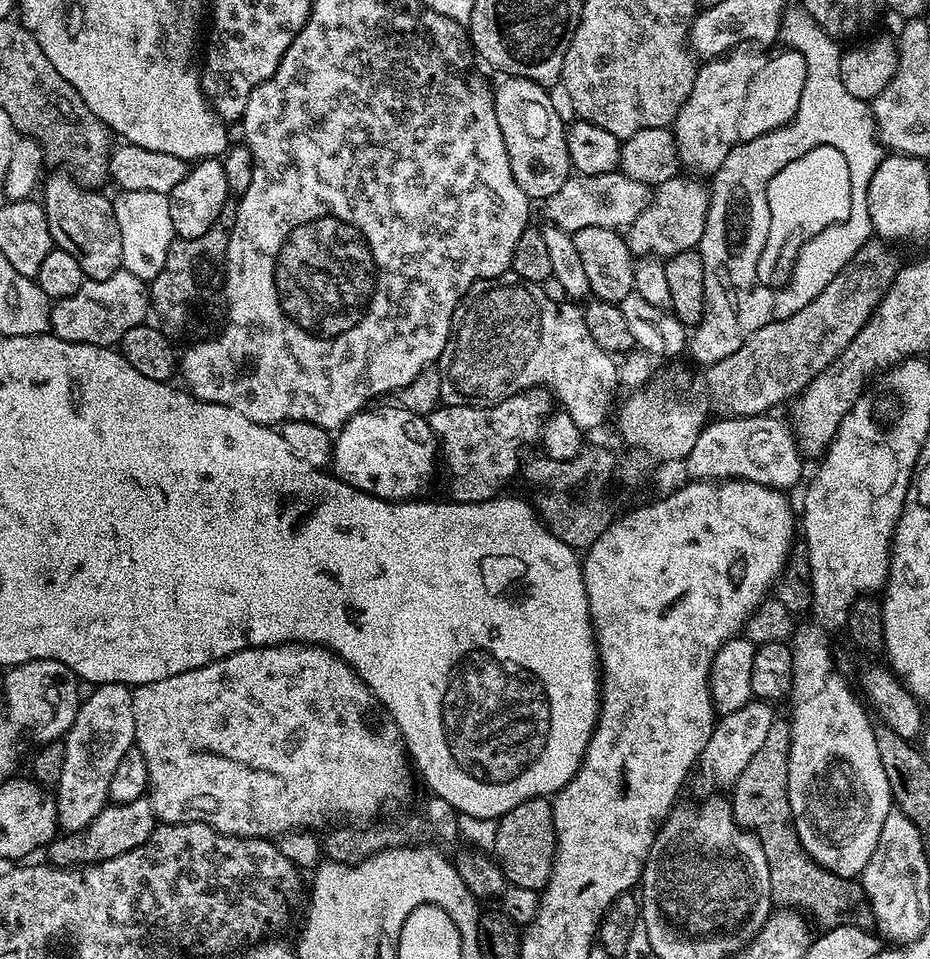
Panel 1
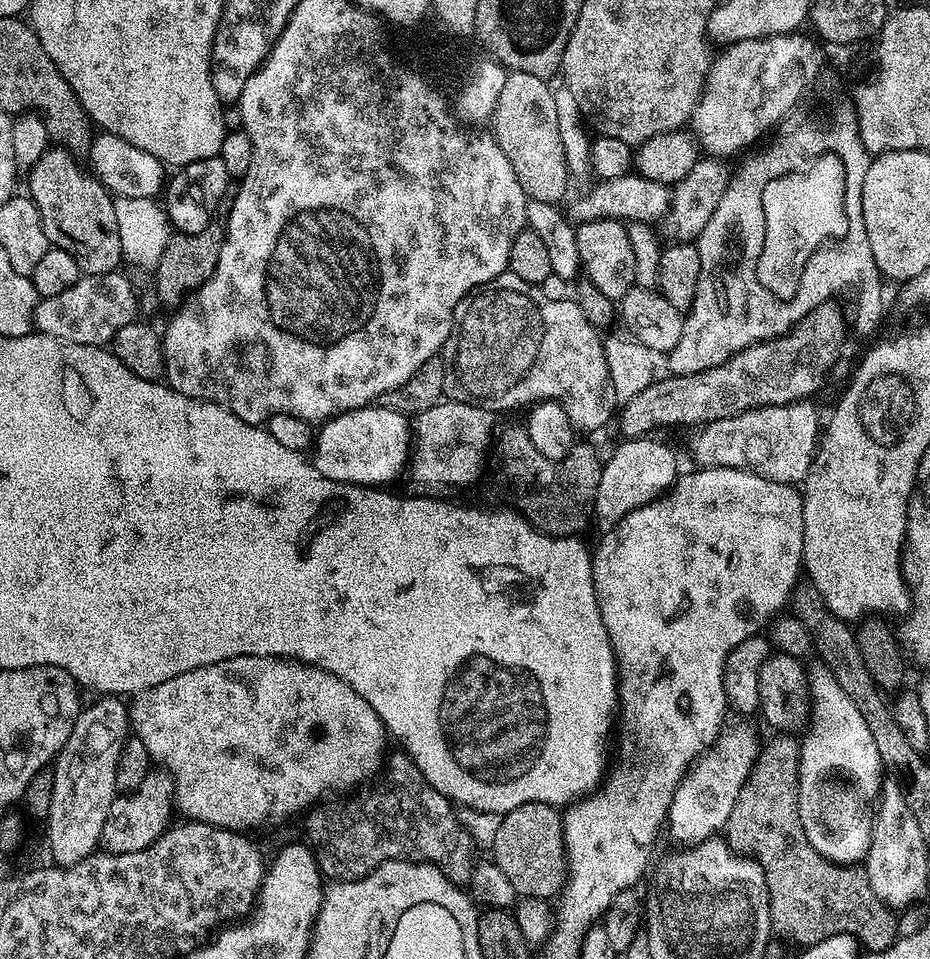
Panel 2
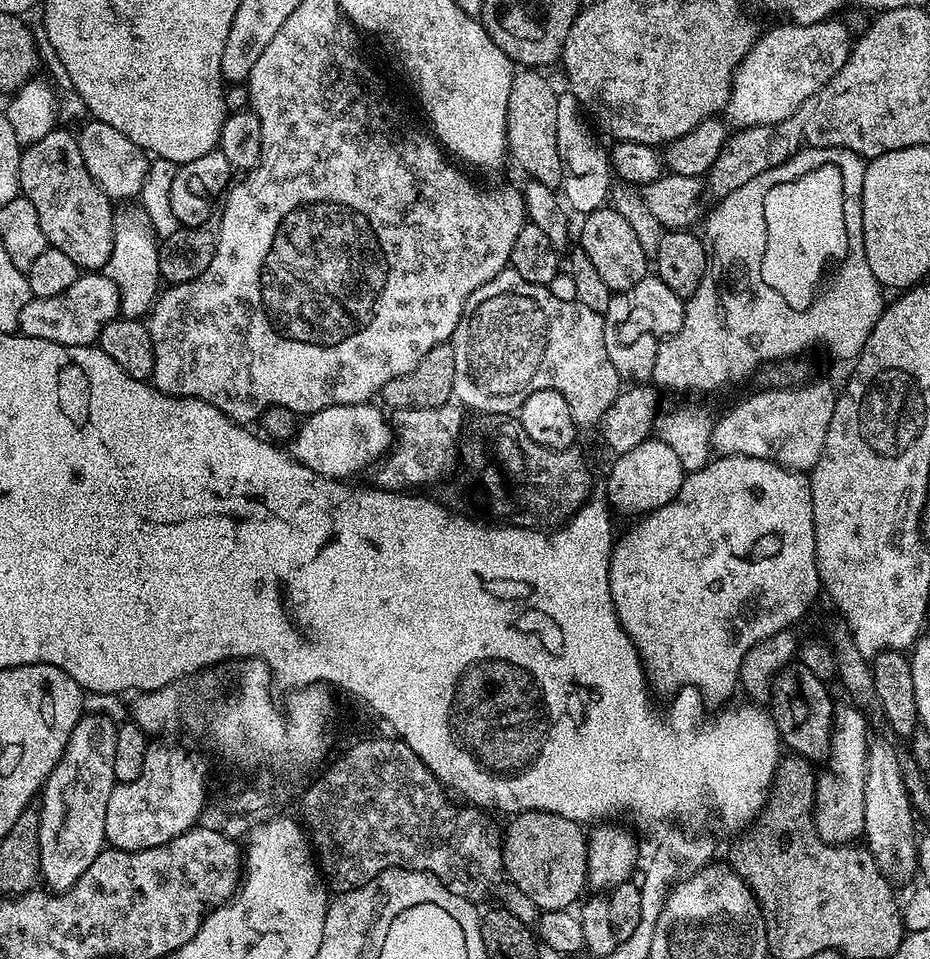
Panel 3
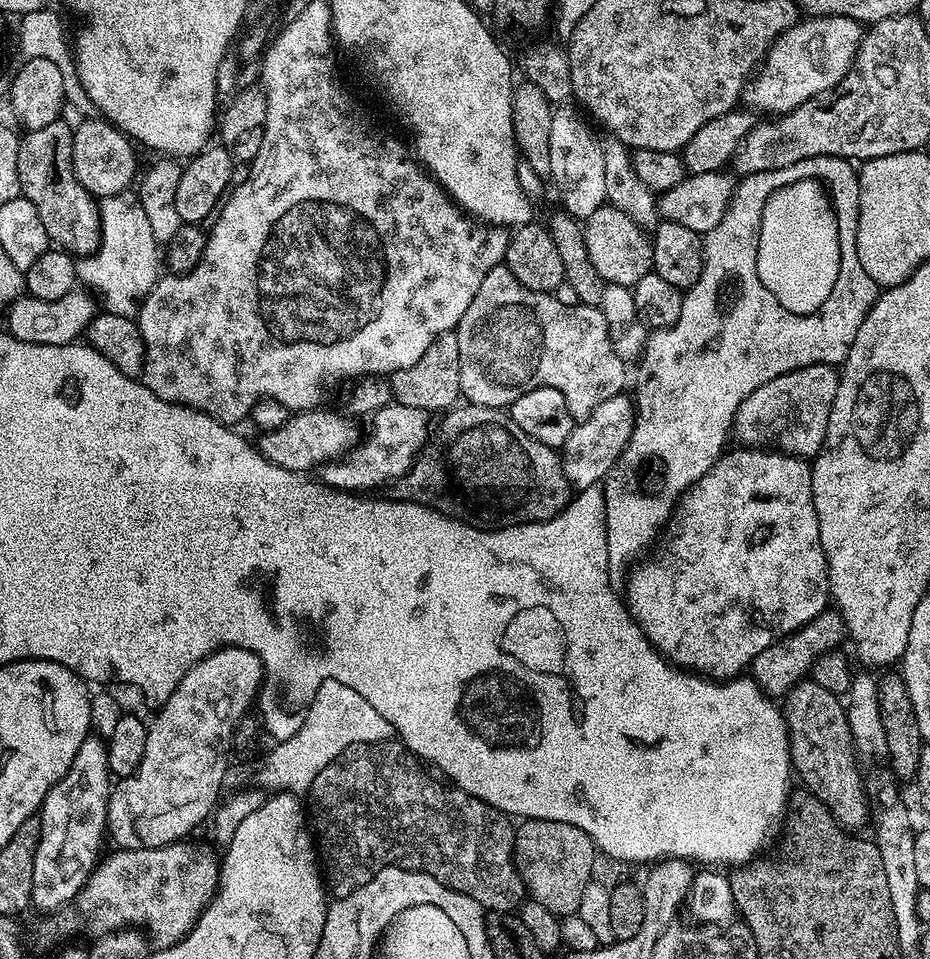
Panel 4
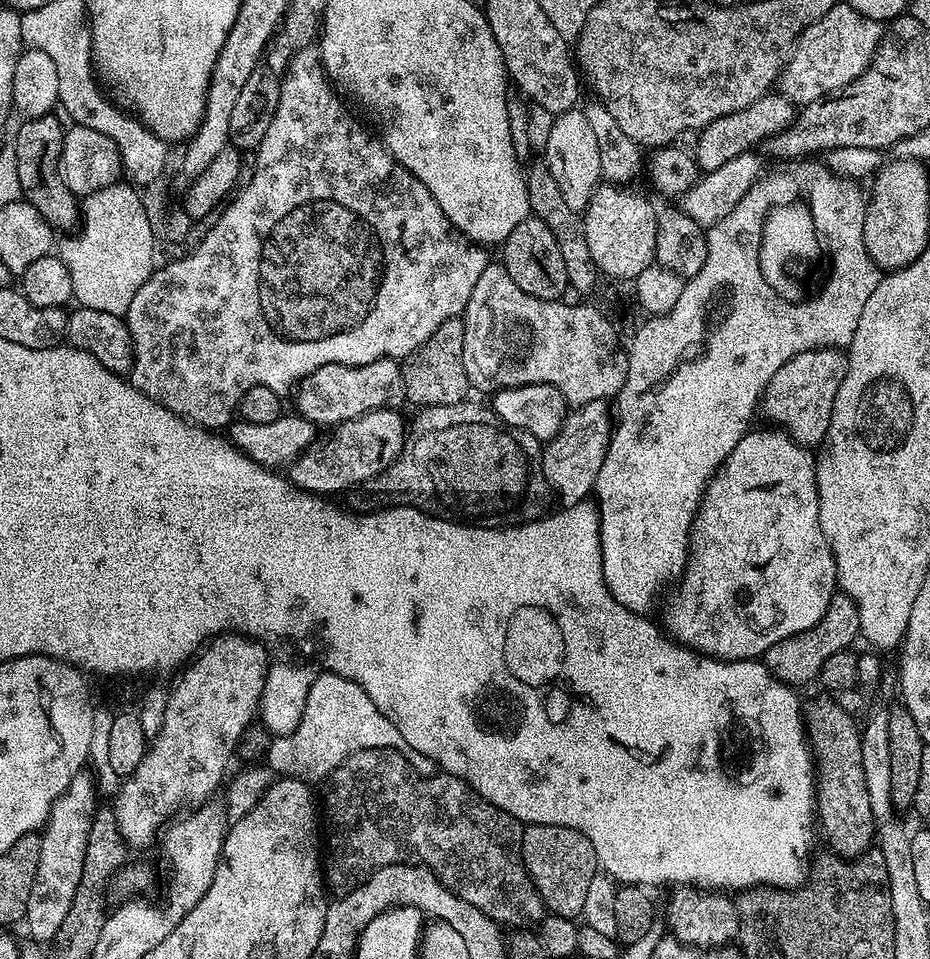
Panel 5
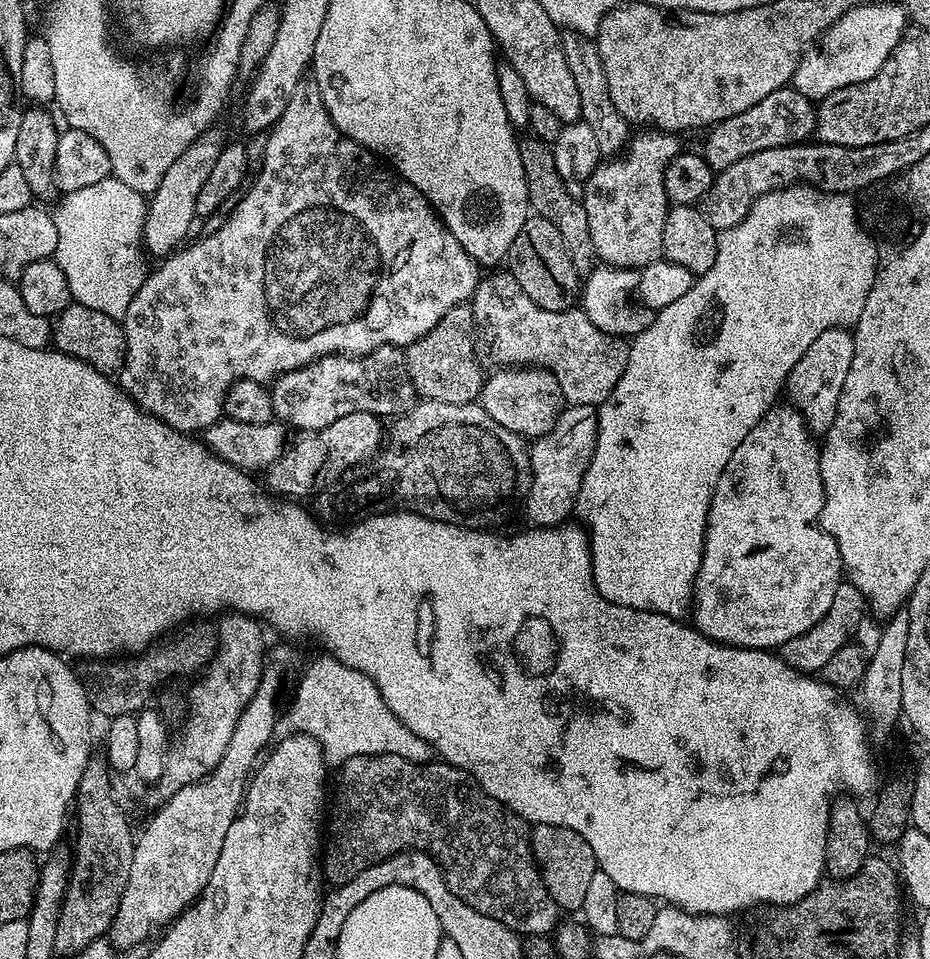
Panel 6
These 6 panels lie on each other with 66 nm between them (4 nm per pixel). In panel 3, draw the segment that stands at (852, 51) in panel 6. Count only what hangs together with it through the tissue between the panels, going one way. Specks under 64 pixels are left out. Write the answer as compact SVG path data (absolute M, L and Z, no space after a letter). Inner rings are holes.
M829 18L819 24L780 22L784 24L769 32L761 31L732 75L732 89L722 109L727 123L737 129L777 124L790 118L806 98L826 86L842 70L850 51L848 32L838 21Z

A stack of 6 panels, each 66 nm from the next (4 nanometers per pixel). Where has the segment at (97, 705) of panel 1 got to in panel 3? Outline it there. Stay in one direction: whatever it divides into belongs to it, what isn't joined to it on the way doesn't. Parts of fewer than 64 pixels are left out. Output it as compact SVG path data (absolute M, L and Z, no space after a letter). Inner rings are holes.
M86 714L83 715L79 722L77 722L74 730L71 732L70 740L67 743L66 750L63 752L62 758L58 762L58 766L51 771L49 774L44 787L40 792L40 848L39 848L39 860L40 860L40 873L45 887L49 891L63 892L69 889L86 872L90 864L94 862L94 858L97 857L98 853L102 852L105 844L105 820L106 820L106 807L110 800L110 794L116 785L116 779L114 778L114 753L115 753L115 739L117 737L116 729L117 725L113 723L111 717L107 715L99 714Z

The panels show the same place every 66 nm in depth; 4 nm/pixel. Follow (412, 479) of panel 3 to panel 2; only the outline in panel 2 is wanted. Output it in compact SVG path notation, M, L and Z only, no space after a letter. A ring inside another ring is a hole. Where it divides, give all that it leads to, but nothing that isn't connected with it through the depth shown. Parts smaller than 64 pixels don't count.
M443 399L440 403L430 406L430 410L422 410L411 421L412 425L412 451L410 453L410 476L417 480L420 484L429 484L432 488L468 488L471 484L476 484L480 480L480 475L484 472L484 459L488 456L488 447L493 447L494 434L492 438L492 431L496 428L496 420L498 420L497 413L489 410L489 408L479 408L478 406L470 406L468 402L458 402L457 400Z

